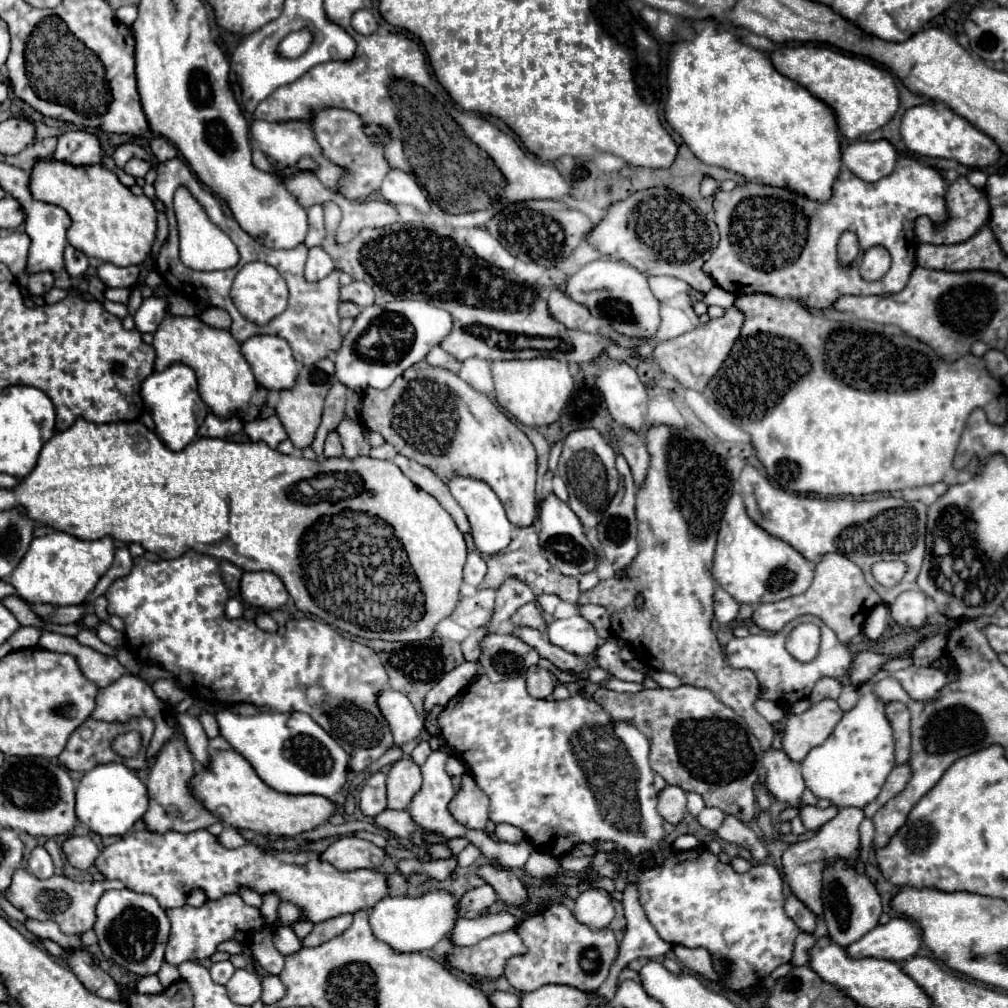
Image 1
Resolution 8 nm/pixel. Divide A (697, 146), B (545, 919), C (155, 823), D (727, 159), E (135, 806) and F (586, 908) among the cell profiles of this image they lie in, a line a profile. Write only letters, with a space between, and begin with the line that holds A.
A D
B
C
E
F

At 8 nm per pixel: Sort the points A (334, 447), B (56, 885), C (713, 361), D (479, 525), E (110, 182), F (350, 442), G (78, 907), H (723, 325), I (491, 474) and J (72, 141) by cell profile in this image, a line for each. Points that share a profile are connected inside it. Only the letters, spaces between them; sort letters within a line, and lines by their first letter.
A
B G
C H
D
E
F
I
J

